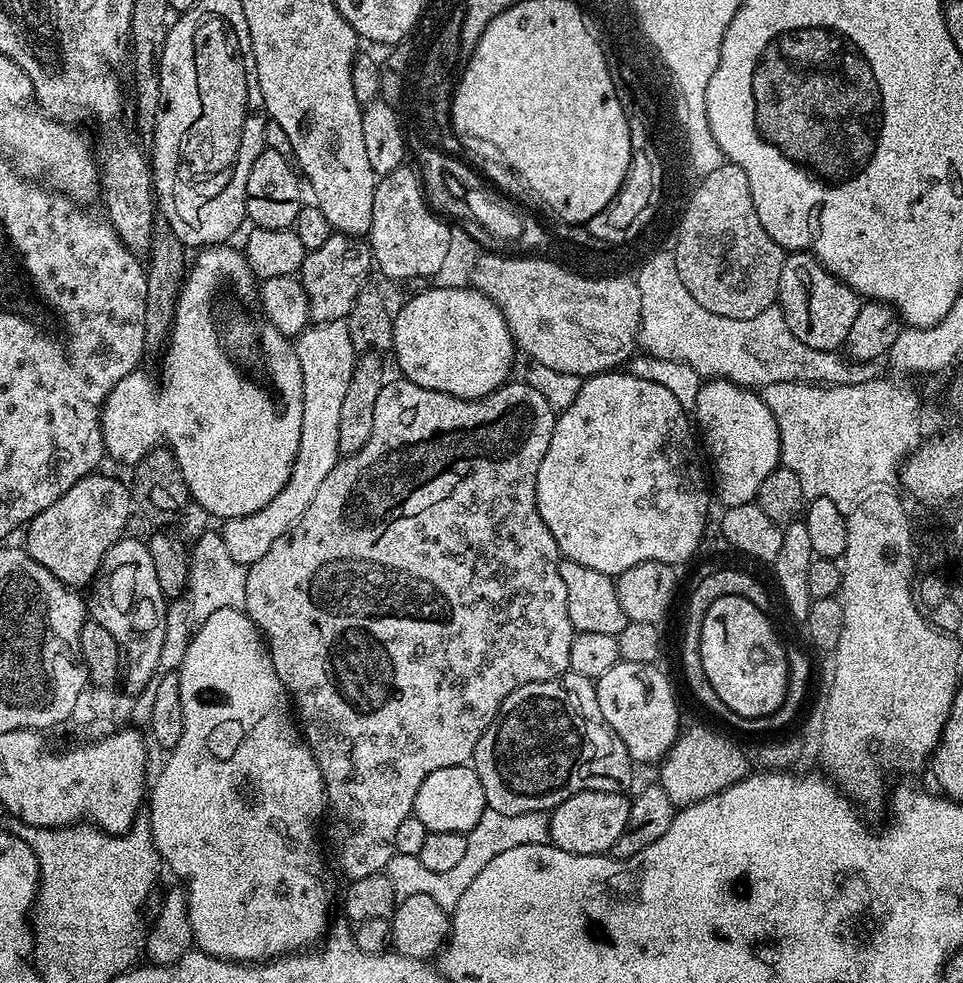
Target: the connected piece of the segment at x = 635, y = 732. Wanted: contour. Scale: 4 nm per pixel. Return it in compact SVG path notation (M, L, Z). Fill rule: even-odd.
M621 660L595 681L602 718L606 718L608 727L614 734L618 734L618 738L622 738L626 750L637 765L655 765L663 760L682 731L676 692L658 669L656 664Z

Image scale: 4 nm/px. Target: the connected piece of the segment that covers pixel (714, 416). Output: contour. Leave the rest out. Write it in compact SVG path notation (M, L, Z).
M708 378L703 381L698 390L698 398L694 405L694 420L698 425L699 435L702 437L702 444L708 447L708 452L712 455L712 464L716 467L716 480L714 476L714 496L721 500L724 508L733 508L734 506L742 506L743 504L753 503L758 494L758 486L762 486L762 482L766 482L766 478L781 463L780 459L780 431L774 422L774 414L770 414L770 410L766 406L766 402L760 397L759 391L746 388L742 384L735 384L733 380L723 378Z

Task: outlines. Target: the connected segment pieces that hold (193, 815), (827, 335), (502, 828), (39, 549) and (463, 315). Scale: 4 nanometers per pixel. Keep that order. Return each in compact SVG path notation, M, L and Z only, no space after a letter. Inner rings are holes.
M238 608L218 610L215 614L210 614L210 618L206 618L193 631L186 658L180 663L178 675L182 690L182 738L178 738L178 746L174 746L167 753L168 761L165 762L164 769L157 774L156 785L153 788L151 785L146 808L148 822L152 826L152 845L159 852L161 861L167 867L168 864L172 867L174 875L188 876L188 925L195 947L208 956L237 962L275 960L278 956L307 949L315 945L312 943L319 938L320 931L324 928L324 907L328 904L328 888L324 885L324 860L320 857L322 821L326 816L324 779L322 770L318 770L314 754L308 749L308 741L304 739L294 719L294 705L284 688L284 683L274 670L267 643L247 612Z
M811 252L787 253L785 265L782 266L778 307L786 318L786 326L790 326L790 334L794 334L798 342L806 342L806 346L813 350L834 352L843 349L847 345L850 326L853 325L854 318L858 317L861 305L861 297L857 296L856 291L849 284L841 282L833 272L824 269L824 265Z
M487 807L478 826L474 826L474 830L466 834L468 838L466 854L462 857L462 862L458 862L458 866L452 867L451 870L442 870L442 874L437 874L435 870L426 870L419 856L394 855L390 858L386 869L390 886L394 886L394 894L400 900L410 898L410 894L427 894L429 898L434 898L434 902L438 902L438 906L451 910L455 908L458 898L466 894L470 882L474 882L474 878L478 878L478 874L482 874L482 870L486 870L486 866L490 866L490 861L498 858L498 854L503 854L505 850L514 850L514 846L549 843L548 817L547 812L498 814L498 810Z
M89 474L74 482L58 502L46 506L26 525L26 551L30 558L46 566L54 578L73 590L87 589L95 580L104 555L125 535L128 511L131 513L134 508L125 481L123 484L112 476L100 475Z
M474 287L428 288L410 297L397 312L395 309L391 321L390 348L396 351L396 364L403 379L463 400L477 400L501 388L511 377L512 359L518 356L516 341L496 303Z

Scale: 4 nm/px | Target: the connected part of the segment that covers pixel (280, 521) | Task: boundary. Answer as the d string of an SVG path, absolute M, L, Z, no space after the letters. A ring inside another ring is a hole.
M347 319L313 323L295 337L294 351L298 358L298 366L302 366L302 438L298 442L298 454L294 458L294 466L286 486L282 486L282 490L278 490L278 494L270 498L270 502L266 502L262 510L254 514L246 514L242 518L223 521L219 525L218 531L222 542L226 542L226 550L230 550L234 562L245 566L258 562L258 558L262 558L262 554L270 550L273 542L277 538L282 538L282 534L291 530L298 522L298 518L306 514L306 506L310 506L314 494L318 494L318 486L322 486L326 474L330 474L330 470L334 470L336 461L341 459L342 453L338 446L338 413L342 411L342 401L347 388L350 387L350 378L358 355L358 349L352 340L355 340L354 334L348 329Z

